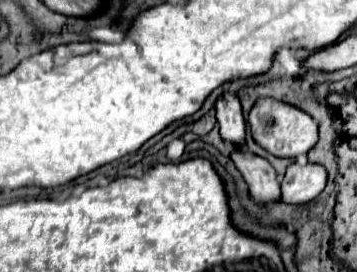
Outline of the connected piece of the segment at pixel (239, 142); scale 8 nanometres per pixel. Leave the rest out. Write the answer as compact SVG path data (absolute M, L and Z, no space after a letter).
M224 94L222 98L218 98L216 102L216 118L218 118L218 126L220 126L220 136L224 142L228 142L230 146L246 146L246 124L244 124L244 116L242 116L242 108L236 96L232 94Z

